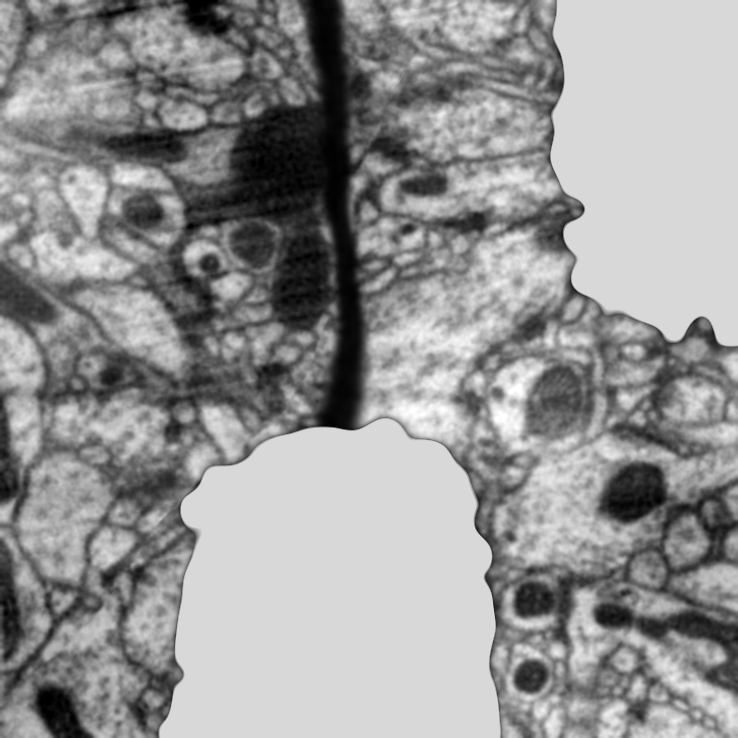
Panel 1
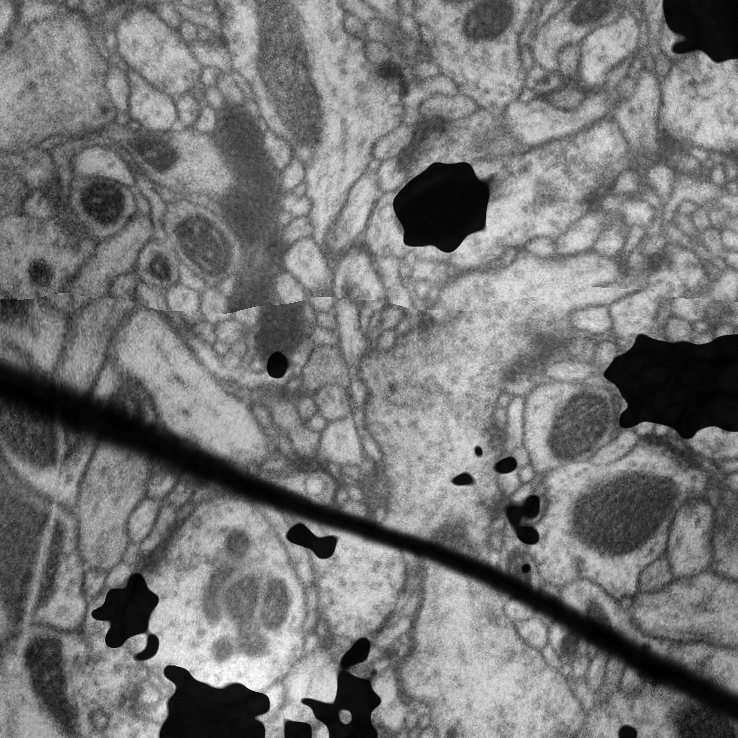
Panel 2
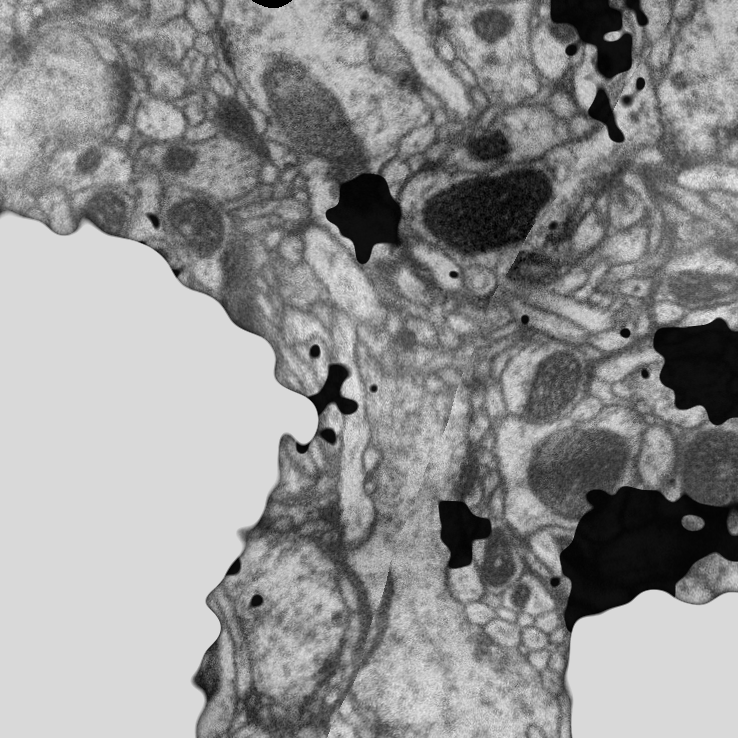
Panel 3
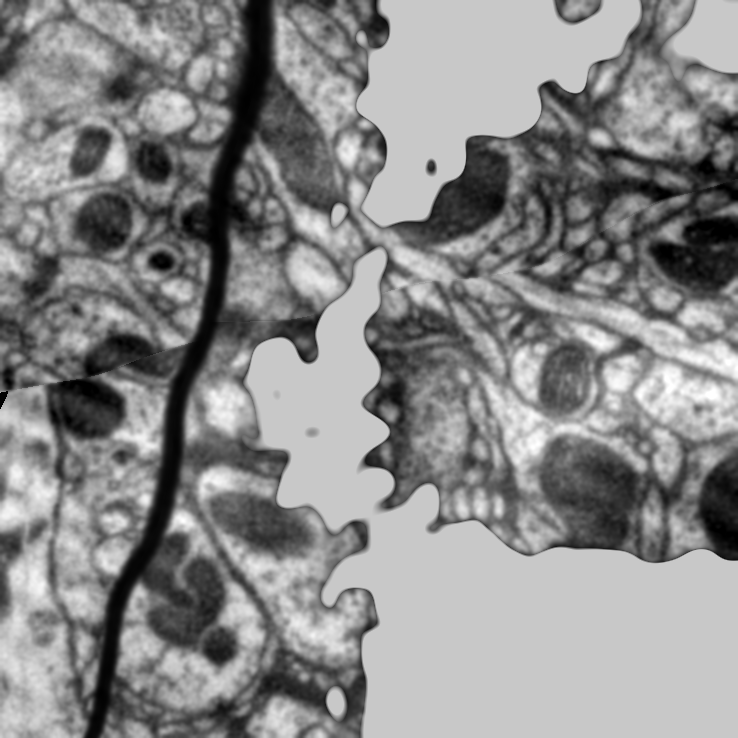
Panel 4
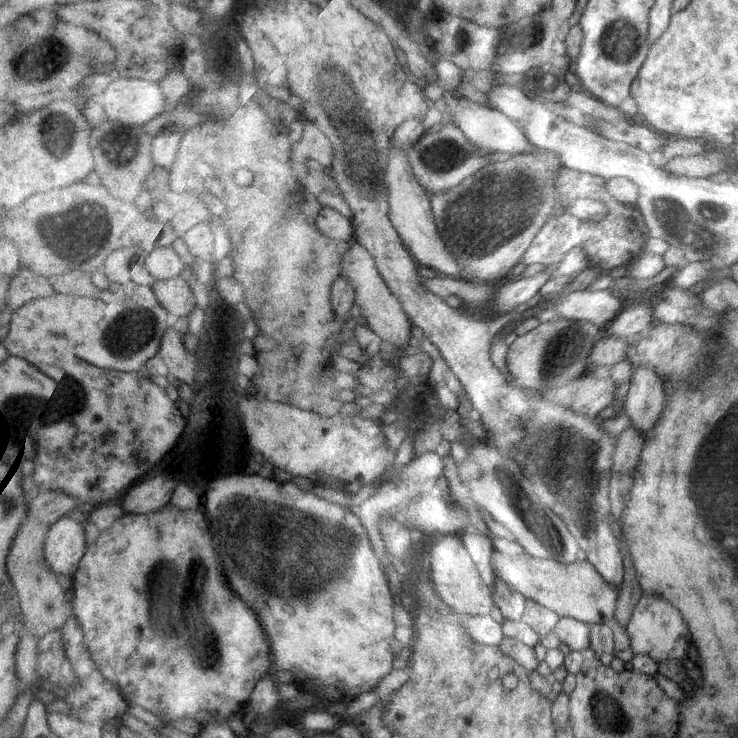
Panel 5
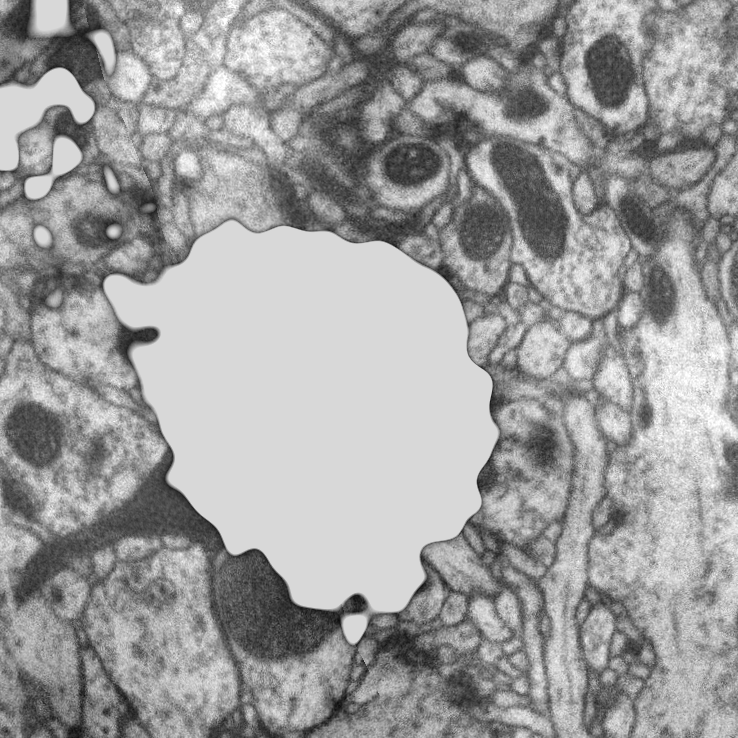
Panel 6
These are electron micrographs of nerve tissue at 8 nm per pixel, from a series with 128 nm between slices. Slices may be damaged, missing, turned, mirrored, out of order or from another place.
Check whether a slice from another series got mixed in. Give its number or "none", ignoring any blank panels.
none

